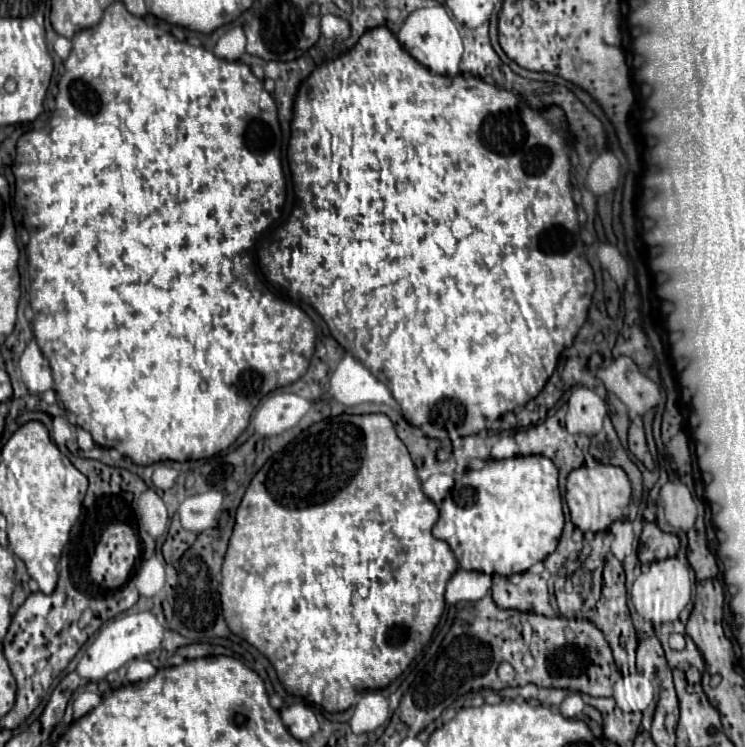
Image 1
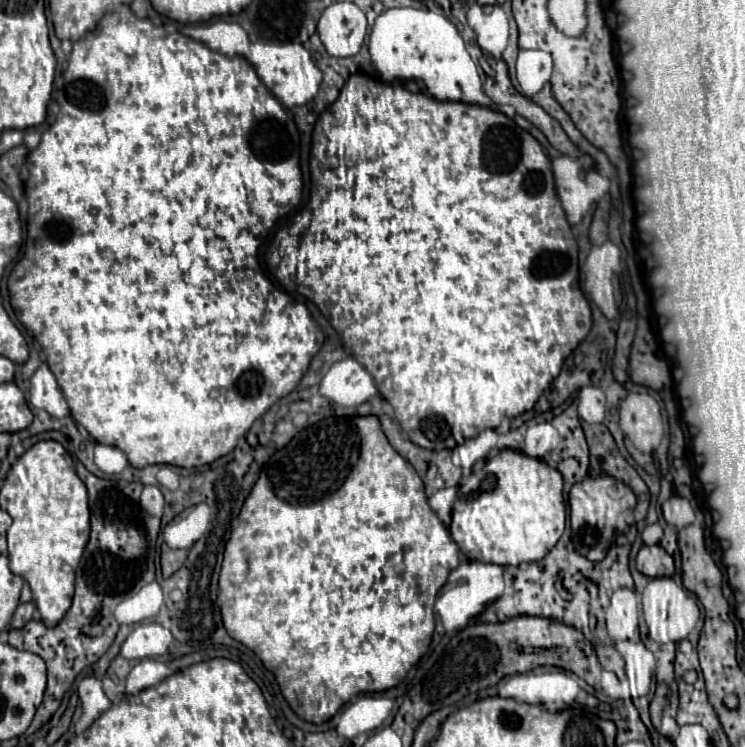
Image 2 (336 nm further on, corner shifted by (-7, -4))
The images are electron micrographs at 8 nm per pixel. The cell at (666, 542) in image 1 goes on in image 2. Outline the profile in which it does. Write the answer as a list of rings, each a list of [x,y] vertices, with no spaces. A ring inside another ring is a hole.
[[[644,545],[636,557],[636,569],[648,577],[672,577],[674,561],[660,545]]]

